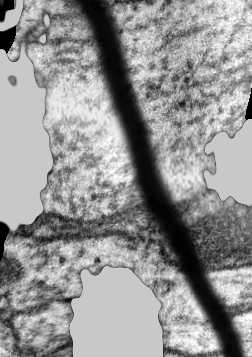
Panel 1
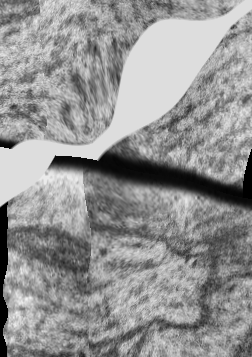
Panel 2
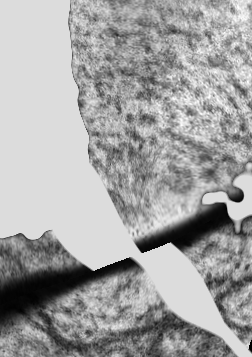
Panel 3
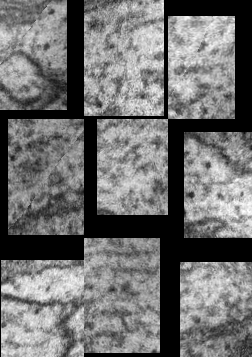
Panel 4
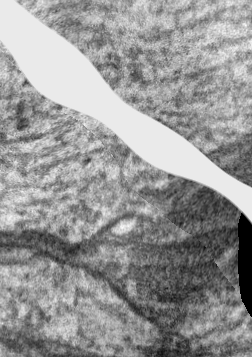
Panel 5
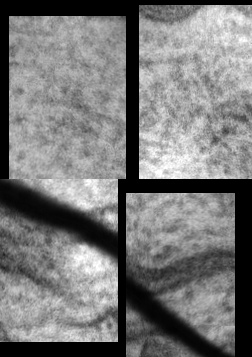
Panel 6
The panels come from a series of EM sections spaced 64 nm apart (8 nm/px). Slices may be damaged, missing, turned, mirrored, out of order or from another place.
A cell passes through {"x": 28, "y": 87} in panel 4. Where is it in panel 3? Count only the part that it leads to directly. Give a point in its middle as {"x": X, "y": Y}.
{"x": 242, "y": 308}

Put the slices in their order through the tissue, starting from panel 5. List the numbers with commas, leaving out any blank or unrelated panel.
5, 3, 6, 2, 1, 4

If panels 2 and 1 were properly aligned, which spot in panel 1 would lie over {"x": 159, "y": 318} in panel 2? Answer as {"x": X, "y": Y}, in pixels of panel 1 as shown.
{"x": 169, "y": 346}

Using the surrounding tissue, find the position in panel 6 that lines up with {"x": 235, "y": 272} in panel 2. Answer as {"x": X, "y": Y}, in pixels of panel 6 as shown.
{"x": 19, "y": 264}

